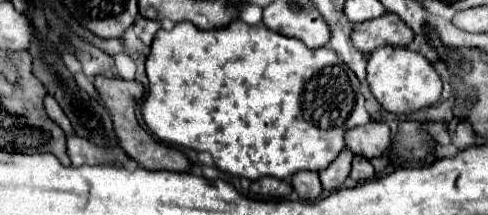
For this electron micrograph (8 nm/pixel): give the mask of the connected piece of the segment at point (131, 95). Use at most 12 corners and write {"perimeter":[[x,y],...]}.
{"perimeter":[[96,78],[120,148],[144,170],[190,172],[136,118],[140,82]]}

